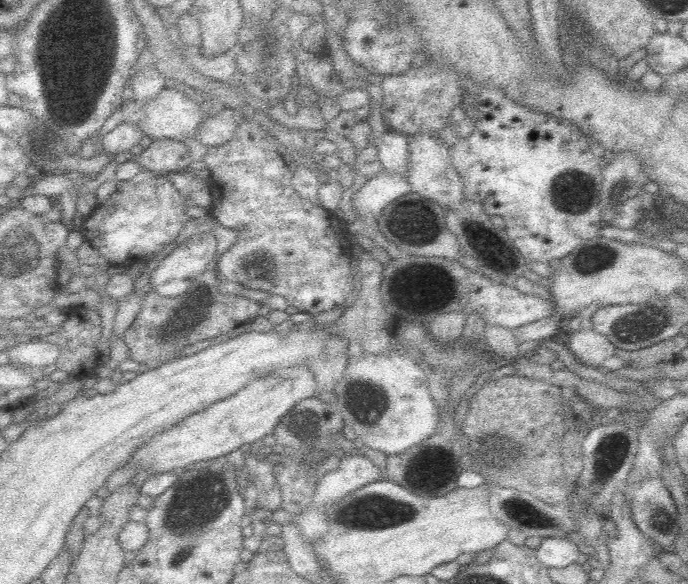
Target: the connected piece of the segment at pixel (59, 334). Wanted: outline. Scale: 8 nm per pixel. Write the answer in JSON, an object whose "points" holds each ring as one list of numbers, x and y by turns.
{"points":[[76,306,72,312,68,312,68,316,64,324,48,336,41,337,46,342,51,342,58,346,60,350,57,361,52,365,55,371,64,370,69,375,77,377,93,377,93,372,97,365,102,360,101,354,98,352,96,343,99,341,101,335,101,320,99,312,93,307]]}

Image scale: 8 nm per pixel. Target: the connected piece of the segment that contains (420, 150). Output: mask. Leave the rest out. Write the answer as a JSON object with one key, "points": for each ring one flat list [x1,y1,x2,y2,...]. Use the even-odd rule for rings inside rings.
{"points":[[416,134,410,138,410,164,408,164,407,176,406,180,414,193,438,204,446,212,462,206,464,185,451,164,448,148,436,136]]}

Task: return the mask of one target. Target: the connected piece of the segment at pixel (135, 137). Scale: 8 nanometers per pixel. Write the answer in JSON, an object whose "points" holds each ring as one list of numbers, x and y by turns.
{"points":[[116,124,104,137,100,139,103,152,114,158,116,154,132,152,139,149,139,143,143,138,142,130,136,124]]}

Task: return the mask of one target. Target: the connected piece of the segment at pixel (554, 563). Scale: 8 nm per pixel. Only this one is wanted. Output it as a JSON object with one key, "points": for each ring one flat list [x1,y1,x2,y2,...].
{"points":[[567,536,542,538,536,552,538,560,548,568,564,568,574,564,581,554,578,545]]}

